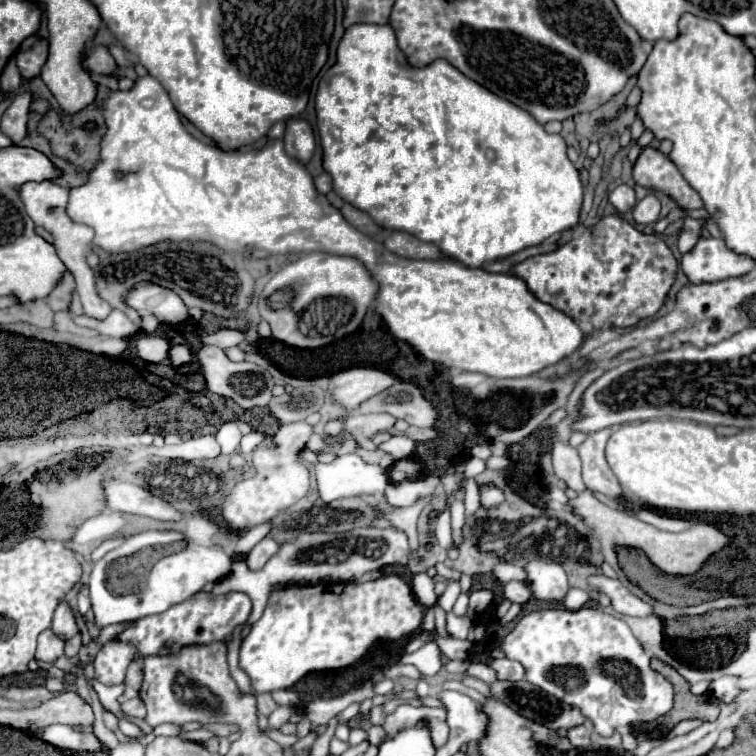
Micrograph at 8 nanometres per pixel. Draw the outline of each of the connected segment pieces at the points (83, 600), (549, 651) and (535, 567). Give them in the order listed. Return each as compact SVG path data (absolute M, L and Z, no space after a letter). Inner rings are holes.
M81 585L79 593L77 593L77 607L79 607L79 611L81 611L83 615L85 615L87 609L91 609L91 599L89 599L89 589L87 589L87 585Z
M581 607L579 611L541 609L519 619L519 623L499 639L497 647L507 659L519 661L525 669L525 679L535 687L541 687L549 695L561 699L563 703L577 707L597 729L599 735L613 735L615 727L653 721L665 715L673 707L673 685L657 671L649 667L649 655L639 645L637 637L631 633L629 625L593 607Z
M531 559L523 571L527 573L527 587L531 595L541 601L559 601L569 589L563 567L547 559Z

